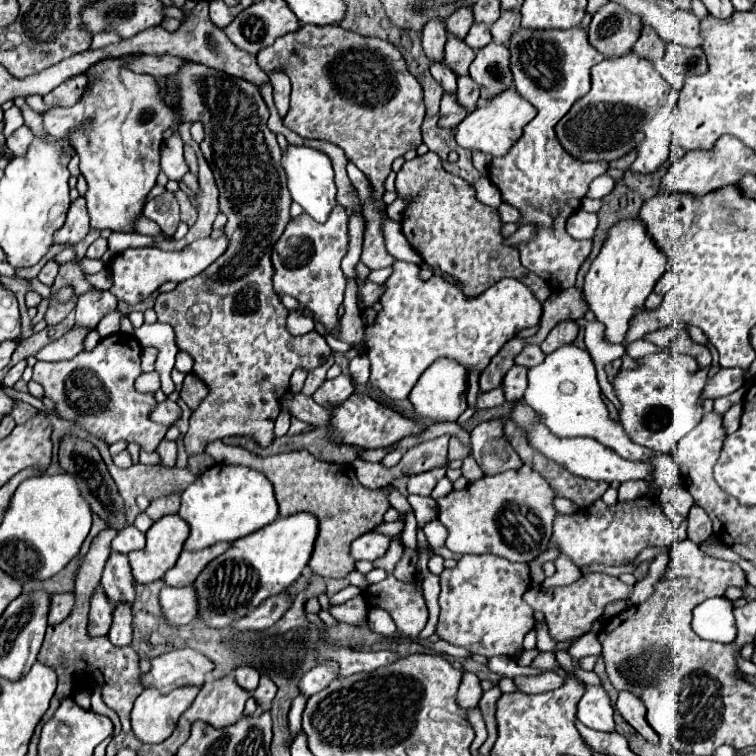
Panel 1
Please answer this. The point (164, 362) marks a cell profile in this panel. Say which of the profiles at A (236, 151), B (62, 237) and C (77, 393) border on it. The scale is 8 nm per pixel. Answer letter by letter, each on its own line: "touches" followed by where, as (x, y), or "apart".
A: touches (173, 331)
B: apart
C: touches (137, 340)

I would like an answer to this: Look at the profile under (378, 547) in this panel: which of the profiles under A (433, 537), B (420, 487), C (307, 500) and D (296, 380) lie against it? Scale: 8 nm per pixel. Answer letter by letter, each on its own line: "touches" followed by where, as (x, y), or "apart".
A: apart
B: apart
C: touches (353, 541)
D: apart

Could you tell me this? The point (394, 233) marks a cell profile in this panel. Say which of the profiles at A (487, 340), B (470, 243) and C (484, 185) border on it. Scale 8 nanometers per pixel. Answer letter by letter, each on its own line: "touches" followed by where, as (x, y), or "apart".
A: touches (409, 262)
B: touches (409, 243)
C: apart

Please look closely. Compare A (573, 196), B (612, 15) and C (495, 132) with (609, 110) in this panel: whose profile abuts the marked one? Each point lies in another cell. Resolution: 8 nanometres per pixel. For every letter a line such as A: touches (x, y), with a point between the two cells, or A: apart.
A: touches (567, 112)
B: touches (618, 55)
C: apart

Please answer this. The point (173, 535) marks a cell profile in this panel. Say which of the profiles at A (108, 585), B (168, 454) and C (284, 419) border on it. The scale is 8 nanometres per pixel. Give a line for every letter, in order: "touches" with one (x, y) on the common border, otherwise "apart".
A: touches (131, 569)
B: apart
C: apart

